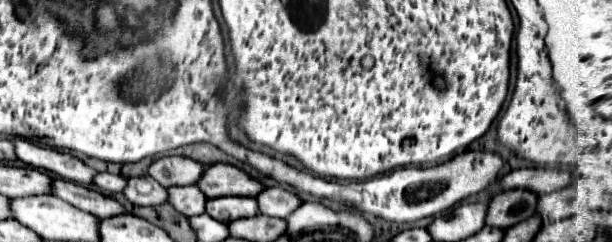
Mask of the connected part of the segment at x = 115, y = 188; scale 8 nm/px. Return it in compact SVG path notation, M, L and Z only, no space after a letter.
M98 173L92 181L92 185L102 193L118 193L124 189L124 183L126 183L126 177L112 175L112 173Z

